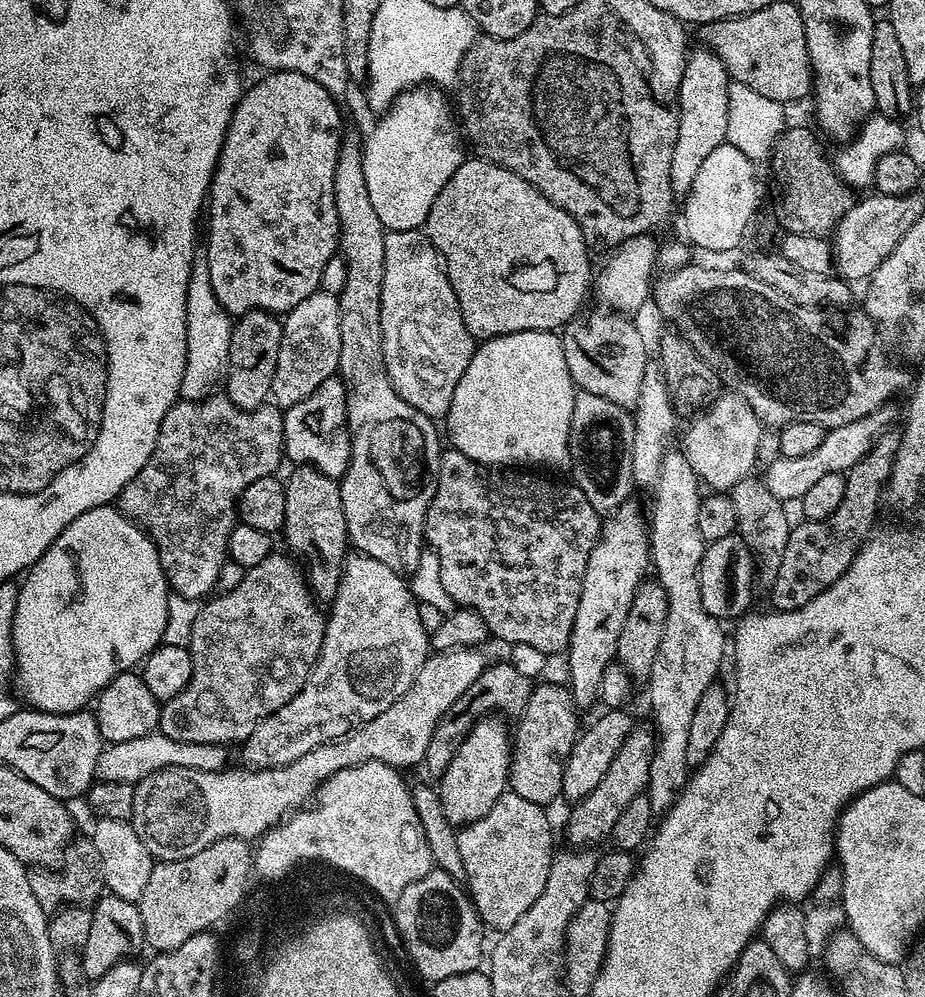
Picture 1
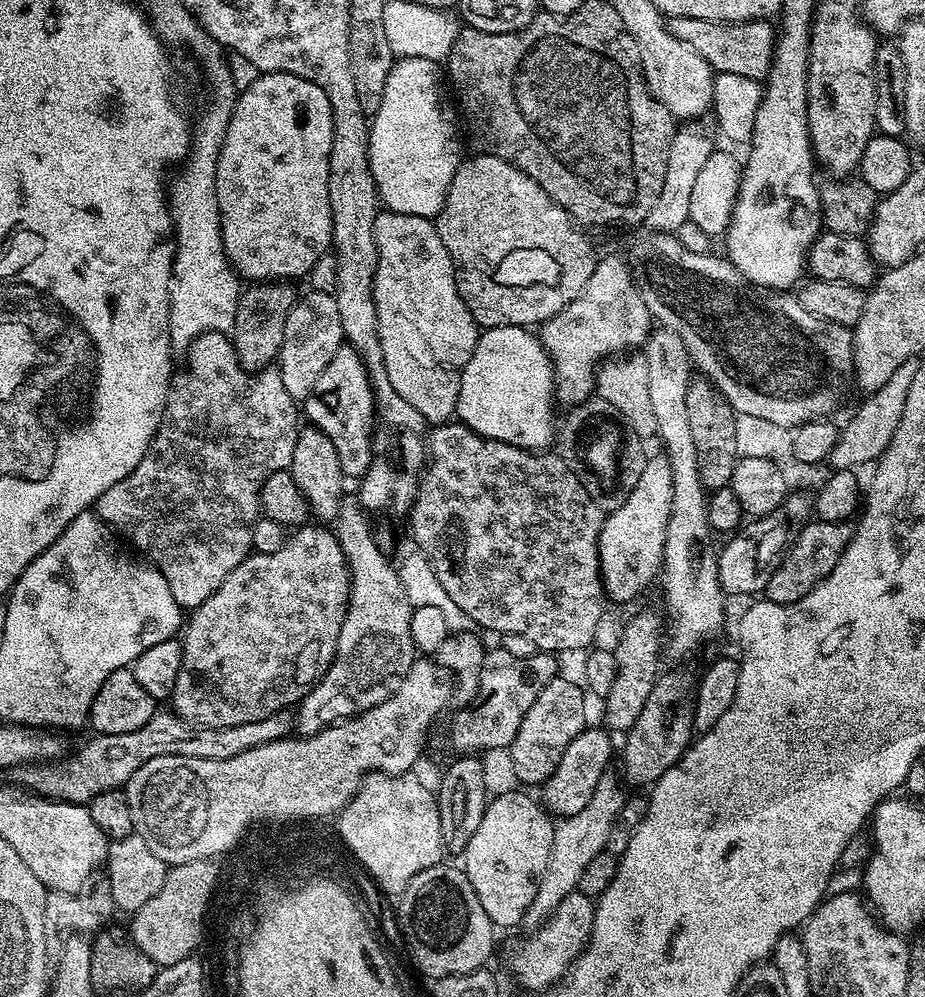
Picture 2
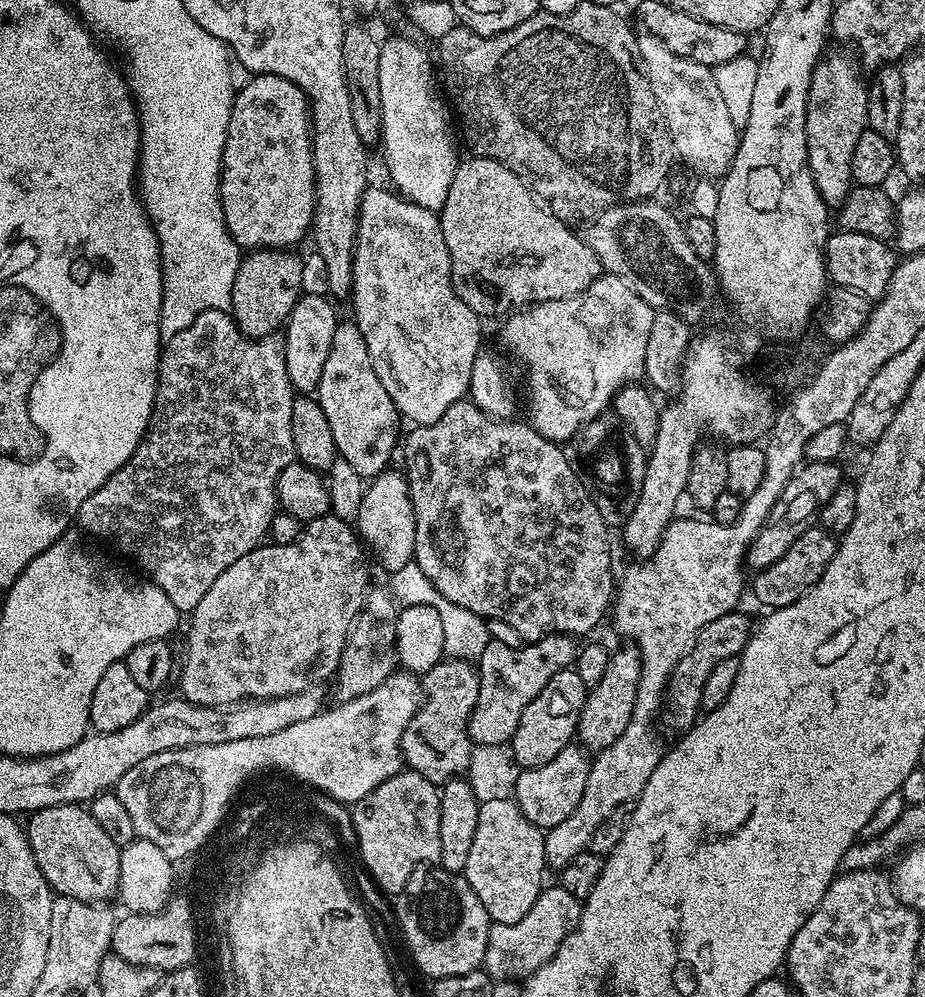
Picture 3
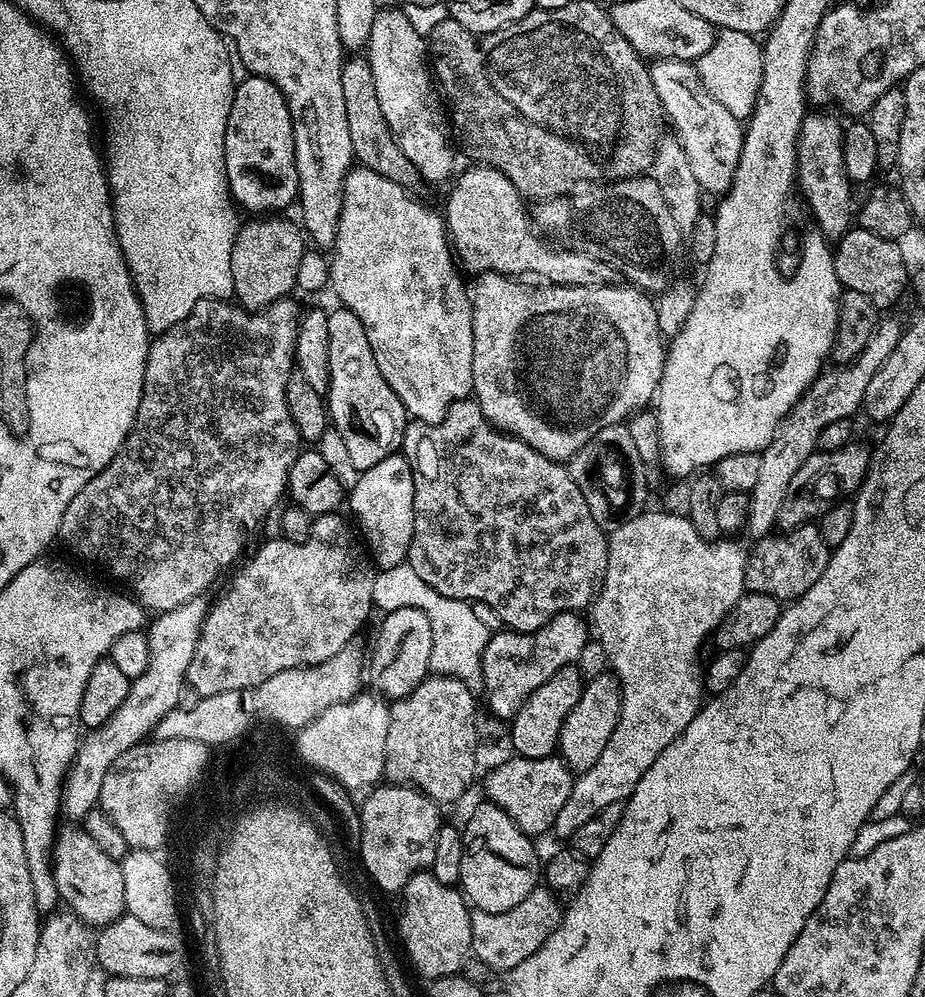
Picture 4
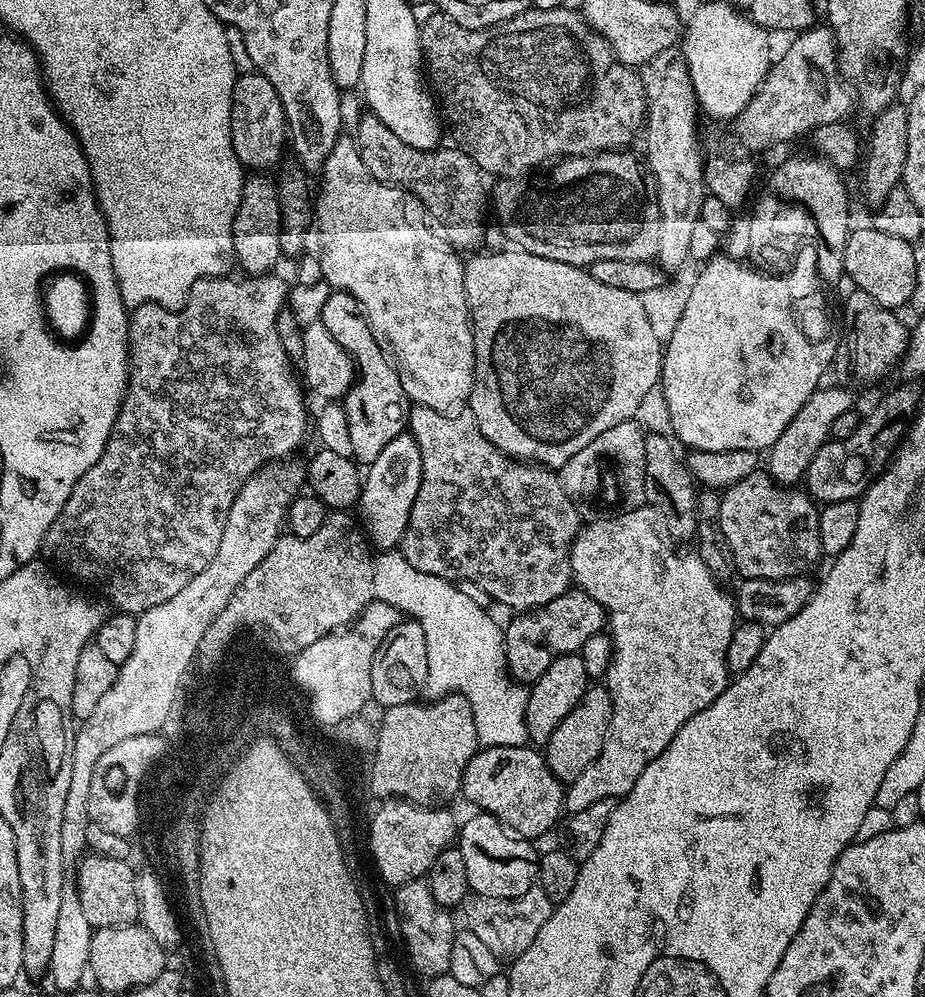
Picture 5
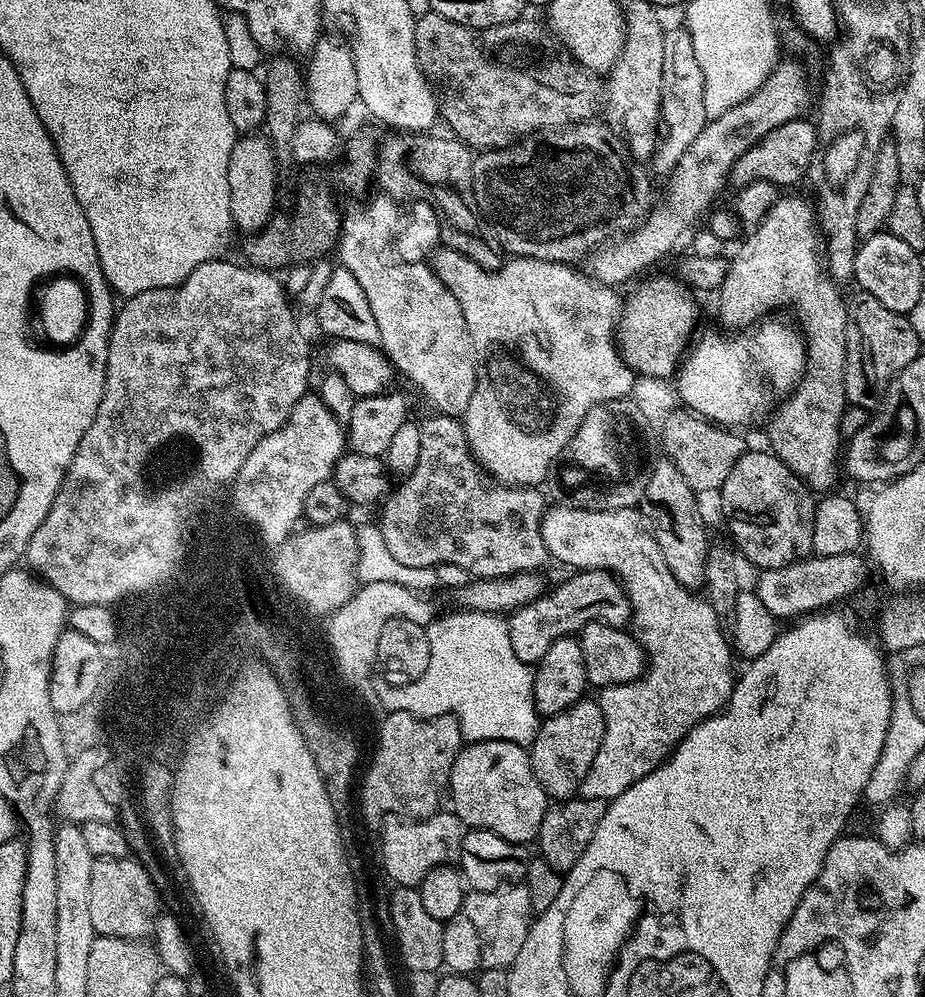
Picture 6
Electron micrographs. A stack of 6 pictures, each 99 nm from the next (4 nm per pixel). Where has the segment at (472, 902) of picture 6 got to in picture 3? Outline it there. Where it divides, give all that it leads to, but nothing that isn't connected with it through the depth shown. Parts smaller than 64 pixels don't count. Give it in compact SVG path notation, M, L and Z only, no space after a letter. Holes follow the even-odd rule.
M559 886L545 887L540 897L518 918L518 922L492 924L488 929L488 940L484 944L483 971L493 981L512 980L515 976L527 977L539 970L580 920L582 904L575 896Z

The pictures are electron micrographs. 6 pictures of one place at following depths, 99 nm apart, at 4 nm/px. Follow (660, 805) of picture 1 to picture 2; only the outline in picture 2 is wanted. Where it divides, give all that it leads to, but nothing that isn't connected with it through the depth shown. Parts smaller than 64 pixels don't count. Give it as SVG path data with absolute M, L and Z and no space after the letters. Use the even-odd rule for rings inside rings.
M657 327L649 335L648 343L643 345L642 355L646 358L650 403L654 406L654 418L658 418L658 436L664 439L663 451L672 468L672 509L666 526L662 569L664 600L672 611L672 637L668 640L668 648L666 644L666 652L668 650L676 660L684 660L723 626L724 604L720 601L721 593L714 587L713 577L708 577L698 565L692 564L692 543L709 535L710 529L706 494L700 485L696 466L698 449L690 430L690 418L686 418L686 390L690 383L688 351L678 334Z

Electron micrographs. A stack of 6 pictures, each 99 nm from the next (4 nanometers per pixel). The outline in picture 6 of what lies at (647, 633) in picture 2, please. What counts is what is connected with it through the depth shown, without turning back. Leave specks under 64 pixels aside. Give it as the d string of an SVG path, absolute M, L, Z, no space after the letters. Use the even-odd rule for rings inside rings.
M585 698L558 714L547 717L530 745L532 769L546 794L553 801L573 799L602 746L606 721L599 699Z

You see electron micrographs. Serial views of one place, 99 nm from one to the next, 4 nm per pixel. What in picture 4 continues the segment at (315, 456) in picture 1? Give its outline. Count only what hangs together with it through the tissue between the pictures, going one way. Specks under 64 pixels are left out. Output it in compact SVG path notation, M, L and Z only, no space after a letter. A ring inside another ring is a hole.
M336 306L333 312L327 313L326 334L328 335L328 390L326 403L331 427L337 428L346 442L346 450L354 466L362 473L377 466L382 459L399 453L404 443L404 429L410 423L404 403L390 390L386 378L382 378L382 370L378 370L378 362L374 362L374 350L370 350L370 341L366 338L366 326L358 320L349 308Z

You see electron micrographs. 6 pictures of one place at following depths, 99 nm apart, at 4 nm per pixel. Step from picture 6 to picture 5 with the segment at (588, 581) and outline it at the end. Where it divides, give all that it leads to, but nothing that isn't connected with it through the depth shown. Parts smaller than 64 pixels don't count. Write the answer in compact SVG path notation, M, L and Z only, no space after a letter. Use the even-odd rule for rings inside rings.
M569 590L558 598L546 602L546 606L533 608L531 612L521 612L511 617L504 633L504 661L508 664L508 674L513 681L524 686L535 684L542 674L546 674L554 658L579 653L586 638L594 638L606 628L606 613L588 592Z

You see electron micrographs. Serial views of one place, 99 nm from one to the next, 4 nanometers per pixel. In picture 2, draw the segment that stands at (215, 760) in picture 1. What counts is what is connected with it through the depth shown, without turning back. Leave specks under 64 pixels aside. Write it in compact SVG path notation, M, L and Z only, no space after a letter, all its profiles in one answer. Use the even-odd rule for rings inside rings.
M160 710L157 711L155 716L150 718L150 722L146 722L146 726L138 726L138 730L134 730L130 734L93 735L91 737L93 740L86 741L77 750L76 756L68 754L55 762L37 762L15 769L15 783L23 786L37 797L46 800L61 800L64 804L87 805L88 801L106 790L123 789L127 785L128 779L139 768L146 766L146 762L150 762L150 758L158 758L159 756L193 756L194 758L214 758L215 760L221 760L222 758L234 758L234 754L242 754L254 746L268 744L271 740L285 739L285 736L294 726L293 721L289 717L287 720L286 717L287 715L284 714L271 716L262 722L246 722L246 726L198 728L195 724L188 724L181 716L177 716L171 710L165 710L165 712L164 710Z

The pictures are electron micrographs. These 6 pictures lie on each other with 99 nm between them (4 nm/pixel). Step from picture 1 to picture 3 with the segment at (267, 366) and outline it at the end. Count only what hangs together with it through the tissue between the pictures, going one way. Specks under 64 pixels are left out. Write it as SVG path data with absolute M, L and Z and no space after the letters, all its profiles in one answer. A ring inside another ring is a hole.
M261 248L249 251L241 259L234 278L230 315L242 335L254 340L273 335L294 310L302 295L301 257L294 253L292 250Z

